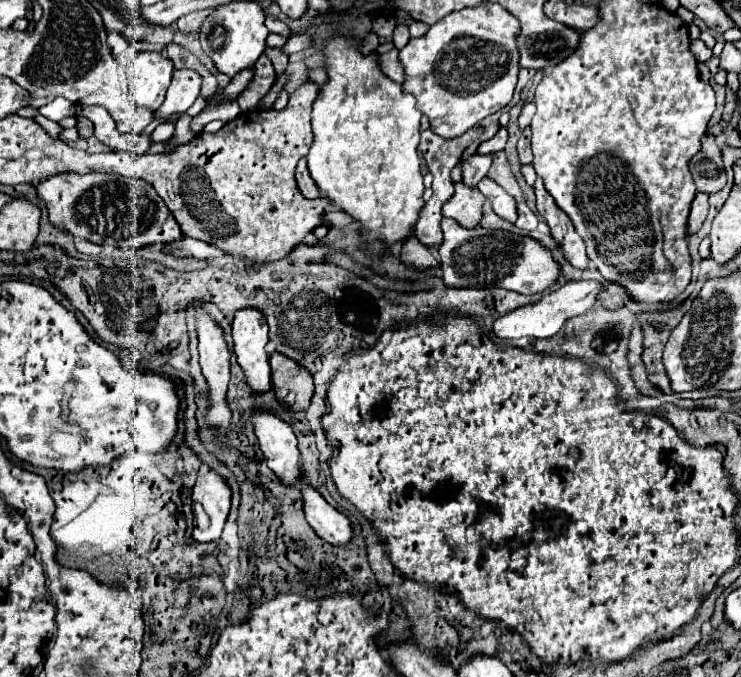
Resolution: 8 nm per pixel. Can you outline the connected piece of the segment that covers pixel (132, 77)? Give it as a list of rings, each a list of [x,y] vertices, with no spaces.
[[[139,51],[127,65],[131,101],[141,107],[159,109],[171,83],[173,61],[161,51]]]

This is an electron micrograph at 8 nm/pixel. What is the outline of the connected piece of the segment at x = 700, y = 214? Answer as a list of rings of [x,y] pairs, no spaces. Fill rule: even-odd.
[[[697,193],[693,203],[691,203],[691,211],[689,211],[689,219],[687,219],[687,233],[695,233],[701,227],[701,223],[707,217],[707,209],[709,209],[707,195],[705,193]]]

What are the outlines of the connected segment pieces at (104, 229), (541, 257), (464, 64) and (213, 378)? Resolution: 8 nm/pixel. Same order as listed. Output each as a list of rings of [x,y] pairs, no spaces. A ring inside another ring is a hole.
[[[69,171],[63,175],[51,175],[47,181],[39,183],[37,193],[43,201],[47,201],[49,221],[53,225],[63,223],[71,235],[79,235],[91,243],[137,249],[143,245],[181,239],[181,229],[173,219],[173,213],[165,207],[165,201],[157,195],[157,191],[153,191],[153,185],[143,179],[97,171],[77,175]]]
[[[443,219],[441,231],[443,231],[443,241],[439,245],[439,259],[441,259],[441,269],[443,269],[443,281],[447,287],[475,287],[475,289],[503,287],[503,289],[517,291],[523,295],[535,295],[549,289],[561,277],[561,265],[553,259],[551,251],[529,235],[517,235],[503,229],[491,231],[479,225],[473,229],[465,229],[453,219]]]
[[[483,3],[481,7],[449,13],[439,23],[431,25],[423,37],[411,39],[399,51],[399,59],[407,73],[403,89],[417,97],[417,109],[429,117],[433,133],[443,139],[457,139],[457,135],[463,135],[481,119],[493,115],[511,101],[519,73],[519,51],[515,45],[517,33],[519,21],[509,11],[497,3]]]
[[[195,305],[193,307],[193,317],[195,317],[195,327],[197,327],[197,337],[199,337],[199,363],[203,369],[203,375],[209,383],[211,389],[211,409],[207,413],[207,423],[215,425],[221,429],[221,433],[227,429],[229,421],[231,421],[231,411],[225,403],[225,391],[227,391],[227,383],[229,383],[229,349],[223,337],[223,329],[221,325],[205,311],[205,305]]]

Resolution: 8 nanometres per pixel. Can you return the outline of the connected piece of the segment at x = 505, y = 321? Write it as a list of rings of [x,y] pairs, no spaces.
[[[571,281],[565,283],[563,287],[559,287],[553,293],[547,293],[541,297],[541,301],[533,303],[533,305],[525,305],[519,307],[511,313],[507,313],[505,317],[497,319],[493,325],[493,331],[497,337],[507,337],[507,339],[519,339],[519,337],[553,337],[567,319],[573,319],[577,315],[583,315],[585,311],[593,309],[599,295],[605,291],[605,287],[599,281]]]

